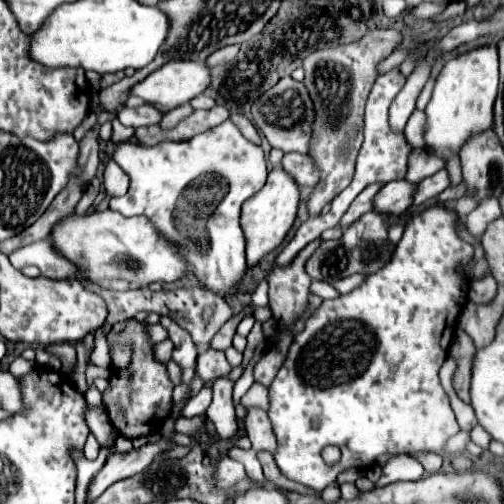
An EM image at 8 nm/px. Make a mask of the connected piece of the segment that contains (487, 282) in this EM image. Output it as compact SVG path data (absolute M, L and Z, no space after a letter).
M487 270L487 274L481 280L471 280L469 282L469 300L473 300L473 302L491 300L495 290L497 290L497 282L495 282L491 270Z

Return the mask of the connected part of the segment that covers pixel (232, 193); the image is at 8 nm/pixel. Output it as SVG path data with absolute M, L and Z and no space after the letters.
M225 120L223 124L185 142L169 142L153 148L141 148L135 140L117 144L113 160L117 160L117 164L125 170L131 184L125 196L111 198L109 208L123 216L147 216L153 224L157 224L157 228L161 228L161 232L165 232L165 236L169 236L169 240L177 240L177 244L185 248L185 256L189 256L189 260L193 260L193 268L197 268L193 274L201 280L203 288L221 296L235 292L247 268L241 206L265 186L267 162L263 148L251 144L231 120Z

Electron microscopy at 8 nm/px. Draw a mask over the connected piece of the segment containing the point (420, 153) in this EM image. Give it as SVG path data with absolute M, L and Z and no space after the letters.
M413 150L409 154L409 166L407 166L407 174L405 180L419 184L421 180L425 180L427 176L439 172L441 168L445 168L445 162L441 158L437 158L431 150Z

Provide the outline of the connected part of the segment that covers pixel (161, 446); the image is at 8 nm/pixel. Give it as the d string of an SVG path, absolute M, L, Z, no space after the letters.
M175 432L173 436L161 438L159 442L153 442L153 444L145 444L139 450L111 454L107 458L107 464L103 466L103 470L91 480L89 500L95 500L97 496L101 496L111 484L143 472L159 452L171 450L175 446L189 446L189 444L191 444L191 436L177 436L177 432Z

